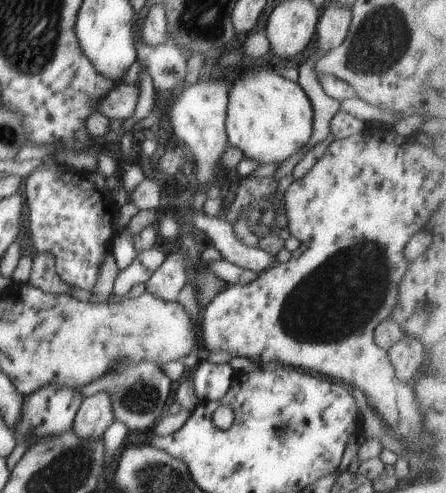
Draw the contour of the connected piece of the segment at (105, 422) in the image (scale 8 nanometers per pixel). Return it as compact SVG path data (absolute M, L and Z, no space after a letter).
M99 392L84 398L74 418L75 434L85 440L101 438L114 421L111 396Z

